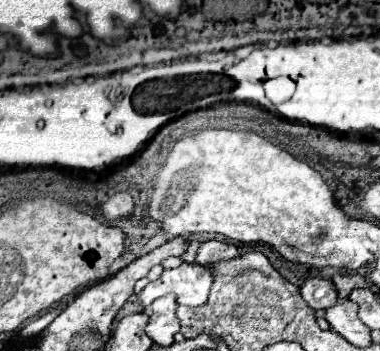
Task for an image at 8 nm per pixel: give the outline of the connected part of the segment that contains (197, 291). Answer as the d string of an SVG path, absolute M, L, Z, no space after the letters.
M181 263L175 269L165 269L163 275L149 283L141 293L137 293L139 307L149 307L155 299L173 293L177 299L177 305L187 307L199 307L205 305L209 297L209 289L213 283L213 275L203 265L193 263Z

